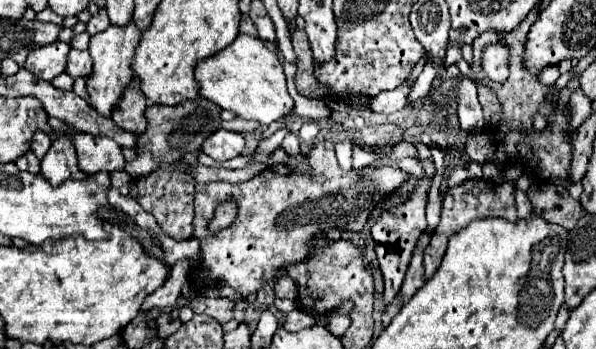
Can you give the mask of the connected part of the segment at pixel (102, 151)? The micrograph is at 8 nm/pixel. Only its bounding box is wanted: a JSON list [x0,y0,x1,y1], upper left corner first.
[77,134,125,176]

